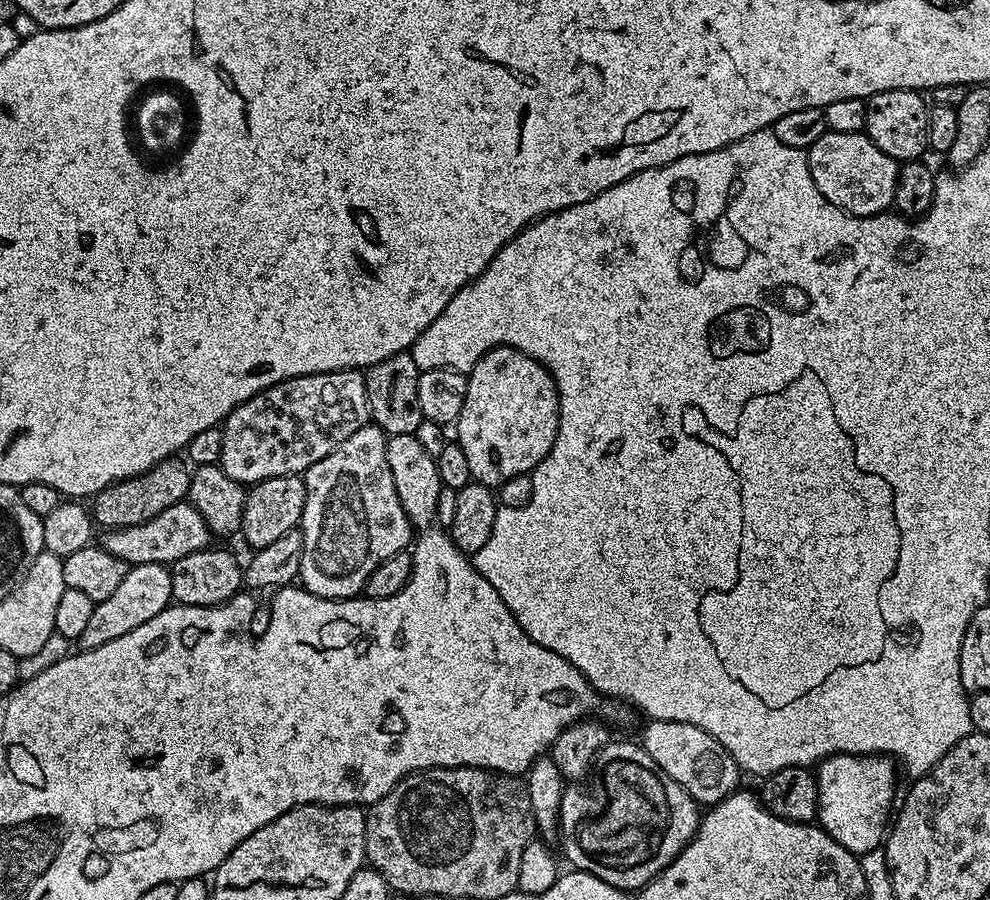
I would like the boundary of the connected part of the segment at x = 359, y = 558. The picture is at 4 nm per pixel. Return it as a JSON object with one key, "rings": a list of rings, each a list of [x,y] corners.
{"rings":[[[369,422],[302,473],[306,506],[298,525],[302,534],[298,580],[310,594],[327,600],[359,597],[374,566],[413,543],[414,525],[394,490],[387,449],[388,436]]]}

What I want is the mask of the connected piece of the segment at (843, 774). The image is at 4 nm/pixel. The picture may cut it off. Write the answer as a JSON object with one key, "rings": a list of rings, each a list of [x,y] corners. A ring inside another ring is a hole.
{"rings":[[[839,752],[837,756],[819,761],[814,772],[818,786],[819,827],[848,852],[863,854],[881,847],[893,811],[892,799],[896,796],[896,768],[898,772],[897,761],[887,754],[847,756]]]}

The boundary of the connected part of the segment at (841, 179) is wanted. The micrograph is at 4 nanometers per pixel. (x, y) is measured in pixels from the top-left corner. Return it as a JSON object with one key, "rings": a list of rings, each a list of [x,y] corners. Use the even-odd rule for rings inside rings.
{"rings":[[[826,131],[806,151],[810,178],[814,178],[814,186],[818,186],[826,202],[851,216],[879,216],[893,207],[901,165],[890,158],[890,154],[882,154],[864,132],[838,134]]]}

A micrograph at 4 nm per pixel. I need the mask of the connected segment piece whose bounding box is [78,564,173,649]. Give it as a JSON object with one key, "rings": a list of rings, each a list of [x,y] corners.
{"rings":[[[133,564],[129,567],[126,578],[115,588],[114,594],[94,606],[94,615],[86,621],[78,644],[81,649],[106,646],[122,634],[130,634],[142,622],[150,622],[154,614],[162,614],[164,608],[173,603],[172,573],[163,564]]]}

